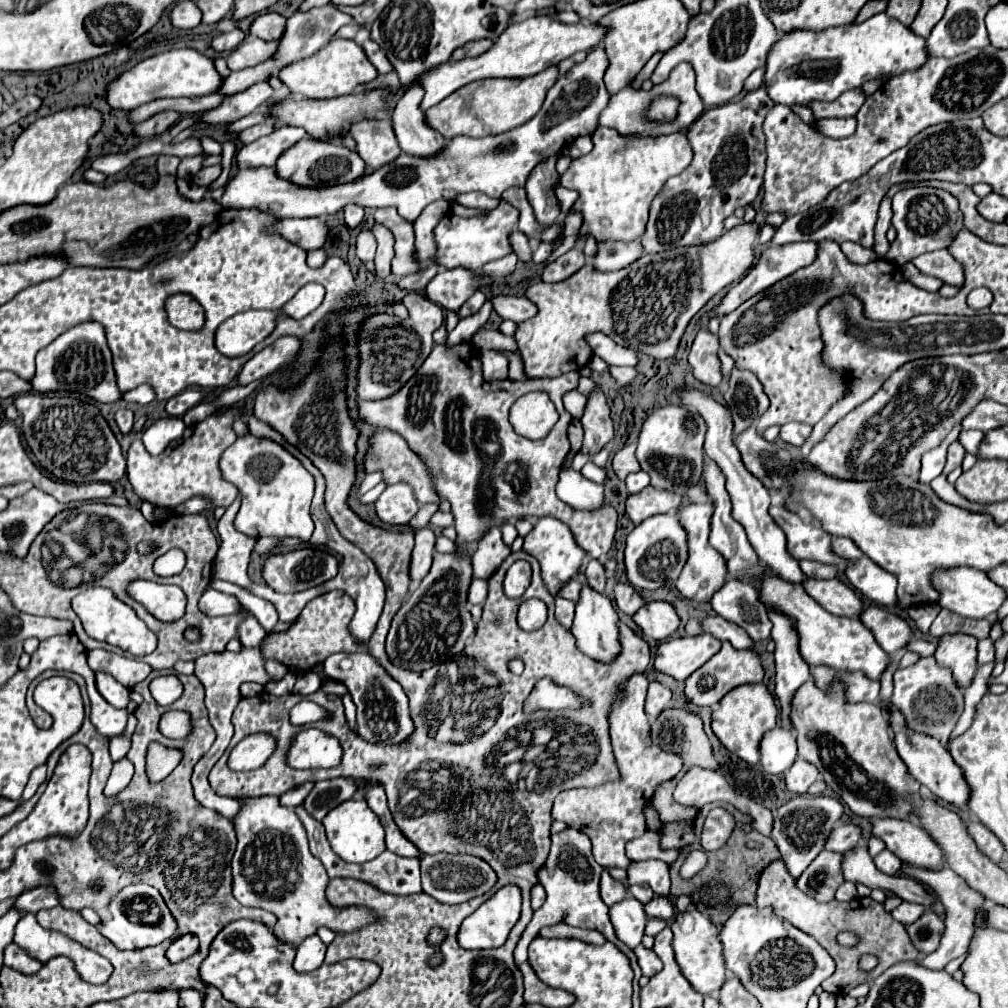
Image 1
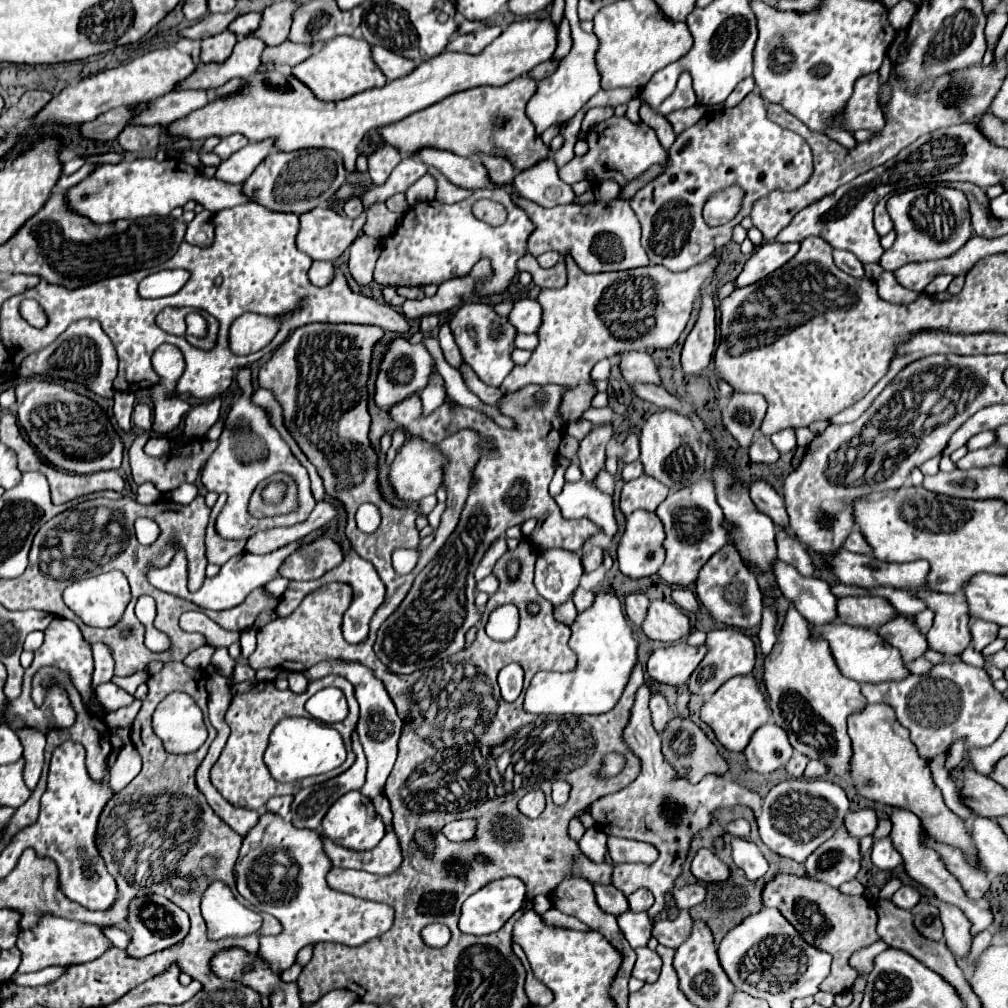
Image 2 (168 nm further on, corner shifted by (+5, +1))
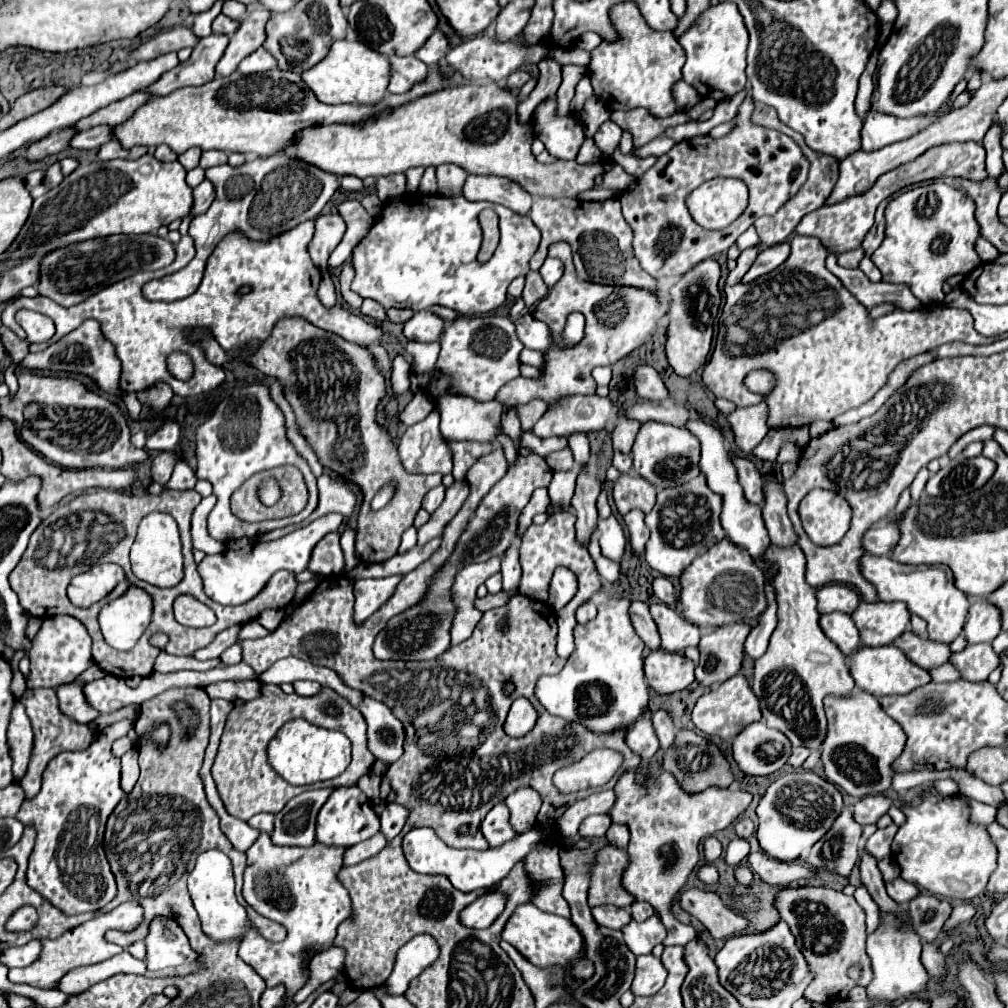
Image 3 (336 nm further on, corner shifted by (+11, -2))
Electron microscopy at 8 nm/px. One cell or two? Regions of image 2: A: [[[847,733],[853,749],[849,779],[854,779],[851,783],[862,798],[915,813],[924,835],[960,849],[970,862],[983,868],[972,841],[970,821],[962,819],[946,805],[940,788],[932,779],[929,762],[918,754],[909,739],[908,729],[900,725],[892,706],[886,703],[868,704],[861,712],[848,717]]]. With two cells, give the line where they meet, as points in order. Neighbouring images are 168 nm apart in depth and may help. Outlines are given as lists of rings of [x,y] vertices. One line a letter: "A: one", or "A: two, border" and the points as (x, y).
A: one

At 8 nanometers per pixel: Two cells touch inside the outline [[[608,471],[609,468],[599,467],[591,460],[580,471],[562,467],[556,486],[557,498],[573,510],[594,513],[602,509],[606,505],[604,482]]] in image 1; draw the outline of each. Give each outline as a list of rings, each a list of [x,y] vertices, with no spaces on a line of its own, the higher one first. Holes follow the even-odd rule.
[[[590,460],[590,462],[585,463],[585,466],[583,466],[583,469],[580,471],[581,475],[583,475],[584,478],[587,478],[587,480],[604,485],[604,482],[608,477],[609,468],[599,467]]]
[[[562,467],[556,486],[557,498],[573,510],[594,513],[606,505],[604,485],[591,482],[581,475],[581,471]]]

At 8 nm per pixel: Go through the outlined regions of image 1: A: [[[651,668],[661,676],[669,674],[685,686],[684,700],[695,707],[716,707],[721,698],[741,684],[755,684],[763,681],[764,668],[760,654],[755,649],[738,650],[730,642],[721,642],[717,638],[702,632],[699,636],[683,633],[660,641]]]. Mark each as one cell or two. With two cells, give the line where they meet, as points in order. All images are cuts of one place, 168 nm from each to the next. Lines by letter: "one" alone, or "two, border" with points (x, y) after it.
A: two, border (722, 643), (718, 650), (682, 683)

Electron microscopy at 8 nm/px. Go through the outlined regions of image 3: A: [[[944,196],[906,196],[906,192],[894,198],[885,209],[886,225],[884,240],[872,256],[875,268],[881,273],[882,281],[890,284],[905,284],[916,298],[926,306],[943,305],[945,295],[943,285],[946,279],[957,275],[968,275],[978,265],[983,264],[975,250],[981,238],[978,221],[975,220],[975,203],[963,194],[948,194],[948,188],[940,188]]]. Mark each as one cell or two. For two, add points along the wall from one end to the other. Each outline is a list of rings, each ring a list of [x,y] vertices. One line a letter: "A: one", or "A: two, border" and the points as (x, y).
A: one

